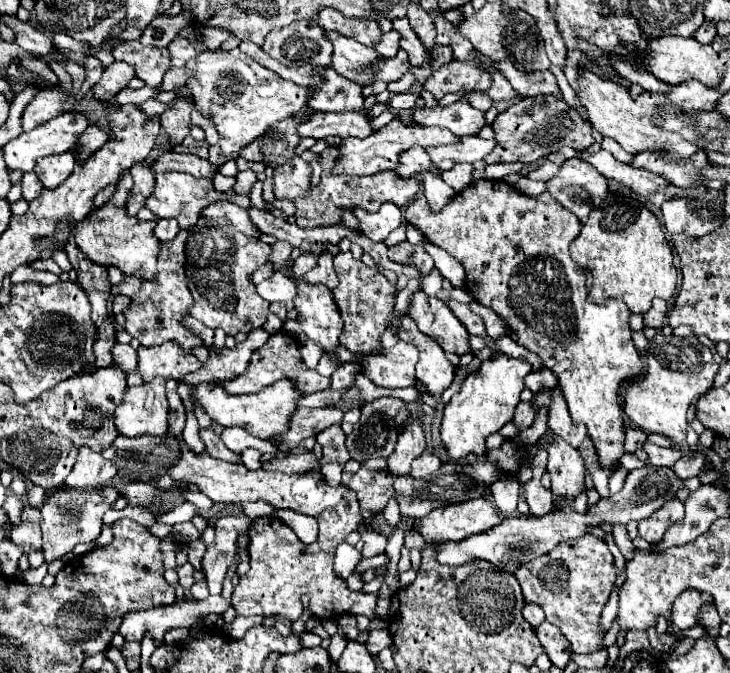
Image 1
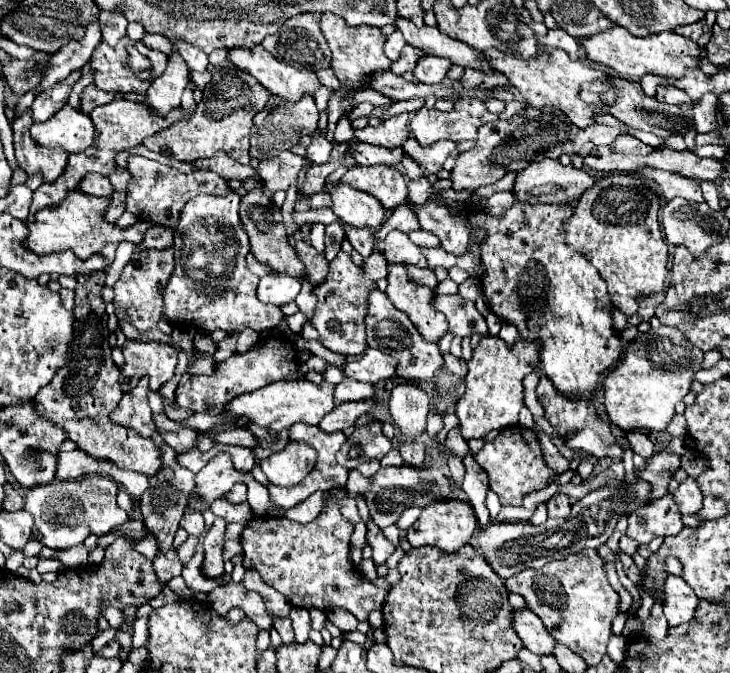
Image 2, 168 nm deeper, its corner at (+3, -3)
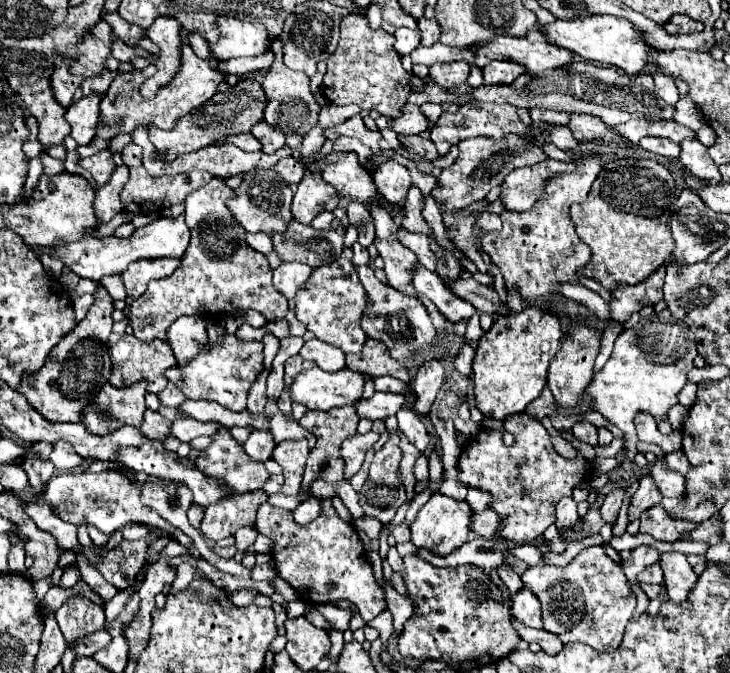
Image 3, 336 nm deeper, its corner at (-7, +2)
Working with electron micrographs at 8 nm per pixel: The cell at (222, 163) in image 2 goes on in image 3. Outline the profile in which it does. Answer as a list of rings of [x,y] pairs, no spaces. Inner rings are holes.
[[[288,156],[288,158],[280,158],[280,162],[274,168],[278,174],[282,174],[282,178],[286,180],[286,184],[298,184],[304,176],[304,166],[302,162],[298,162],[296,158]]]

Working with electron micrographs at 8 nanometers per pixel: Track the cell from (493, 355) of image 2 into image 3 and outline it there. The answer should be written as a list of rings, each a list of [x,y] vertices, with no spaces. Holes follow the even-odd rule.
[[[536,306],[524,308],[518,314],[500,316],[488,332],[478,340],[474,370],[476,408],[486,418],[504,420],[510,414],[520,414],[540,396],[546,386],[546,372],[560,348],[562,326],[560,316],[544,312]]]

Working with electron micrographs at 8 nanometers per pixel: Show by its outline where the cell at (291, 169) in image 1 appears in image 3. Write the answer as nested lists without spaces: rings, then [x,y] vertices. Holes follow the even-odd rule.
[[[264,118],[258,124],[254,124],[250,132],[262,142],[262,152],[266,152],[266,154],[274,154],[276,150],[280,150],[284,146],[282,130],[268,126],[268,122]]]

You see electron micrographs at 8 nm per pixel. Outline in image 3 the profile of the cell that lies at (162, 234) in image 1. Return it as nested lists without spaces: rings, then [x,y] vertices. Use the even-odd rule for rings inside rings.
[[[184,216],[176,218],[158,218],[144,228],[134,230],[128,238],[82,238],[78,242],[70,242],[58,250],[52,250],[50,256],[58,256],[72,272],[80,274],[82,278],[100,280],[108,274],[122,274],[130,262],[144,260],[144,258],[182,258],[190,242],[190,228],[184,222]]]

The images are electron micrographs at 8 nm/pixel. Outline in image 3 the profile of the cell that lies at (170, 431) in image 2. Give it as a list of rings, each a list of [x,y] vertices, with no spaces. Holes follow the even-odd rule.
[[[146,410],[144,412],[144,420],[140,424],[140,430],[146,432],[146,438],[166,438],[170,434],[170,422],[166,418],[162,418],[158,412]]]

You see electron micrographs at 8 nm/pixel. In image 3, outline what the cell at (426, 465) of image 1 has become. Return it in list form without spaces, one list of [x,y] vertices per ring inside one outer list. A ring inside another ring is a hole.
[[[402,408],[396,412],[398,418],[398,426],[404,432],[404,436],[418,448],[418,450],[426,450],[430,436],[426,432],[426,426],[422,422],[422,418],[412,410],[412,408]]]

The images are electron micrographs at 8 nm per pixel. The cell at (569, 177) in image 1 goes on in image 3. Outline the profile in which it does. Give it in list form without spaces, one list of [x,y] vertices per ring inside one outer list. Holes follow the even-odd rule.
[[[544,160],[532,166],[516,168],[504,178],[502,192],[498,198],[506,210],[518,210],[518,212],[528,210],[542,194],[544,180],[548,180],[558,172],[570,172],[570,170],[574,170],[574,164],[558,160]]]

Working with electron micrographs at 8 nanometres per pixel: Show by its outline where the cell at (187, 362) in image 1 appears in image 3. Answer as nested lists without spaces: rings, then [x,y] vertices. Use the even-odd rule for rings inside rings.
[[[124,336],[122,340],[110,344],[108,342],[108,352],[110,352],[110,362],[112,362],[112,374],[110,374],[110,384],[114,388],[130,386],[134,382],[146,380],[148,382],[148,392],[162,392],[168,384],[168,380],[162,376],[166,368],[172,368],[176,364],[174,352],[166,340],[150,340],[150,342],[140,342],[134,340],[134,336]]]

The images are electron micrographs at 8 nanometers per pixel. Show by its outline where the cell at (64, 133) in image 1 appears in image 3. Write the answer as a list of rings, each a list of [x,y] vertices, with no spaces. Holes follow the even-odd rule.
[[[84,96],[82,100],[74,102],[66,112],[66,120],[72,126],[70,136],[80,146],[90,144],[96,136],[96,126],[100,118],[100,100],[102,96]]]

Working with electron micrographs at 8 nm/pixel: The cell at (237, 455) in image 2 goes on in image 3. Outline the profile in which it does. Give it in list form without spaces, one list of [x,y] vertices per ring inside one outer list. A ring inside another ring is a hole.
[[[254,430],[244,444],[244,450],[252,460],[266,462],[268,458],[272,458],[274,446],[276,446],[276,442],[274,442],[274,436],[270,430]]]

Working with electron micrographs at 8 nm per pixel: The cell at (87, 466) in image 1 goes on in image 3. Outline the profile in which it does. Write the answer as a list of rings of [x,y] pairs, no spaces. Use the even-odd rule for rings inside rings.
[[[58,440],[52,444],[50,460],[60,472],[74,472],[84,464],[84,458],[78,456],[74,452],[74,448],[70,448],[70,444],[66,444],[66,440]]]

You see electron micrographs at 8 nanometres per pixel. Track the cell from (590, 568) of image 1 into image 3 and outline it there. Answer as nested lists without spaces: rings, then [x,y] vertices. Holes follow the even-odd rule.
[[[602,546],[582,550],[566,568],[534,566],[522,576],[542,604],[544,630],[556,634],[566,642],[584,642],[598,650],[616,650],[622,642],[624,630],[636,608],[636,596],[628,588],[628,580],[612,558],[606,556]]]

